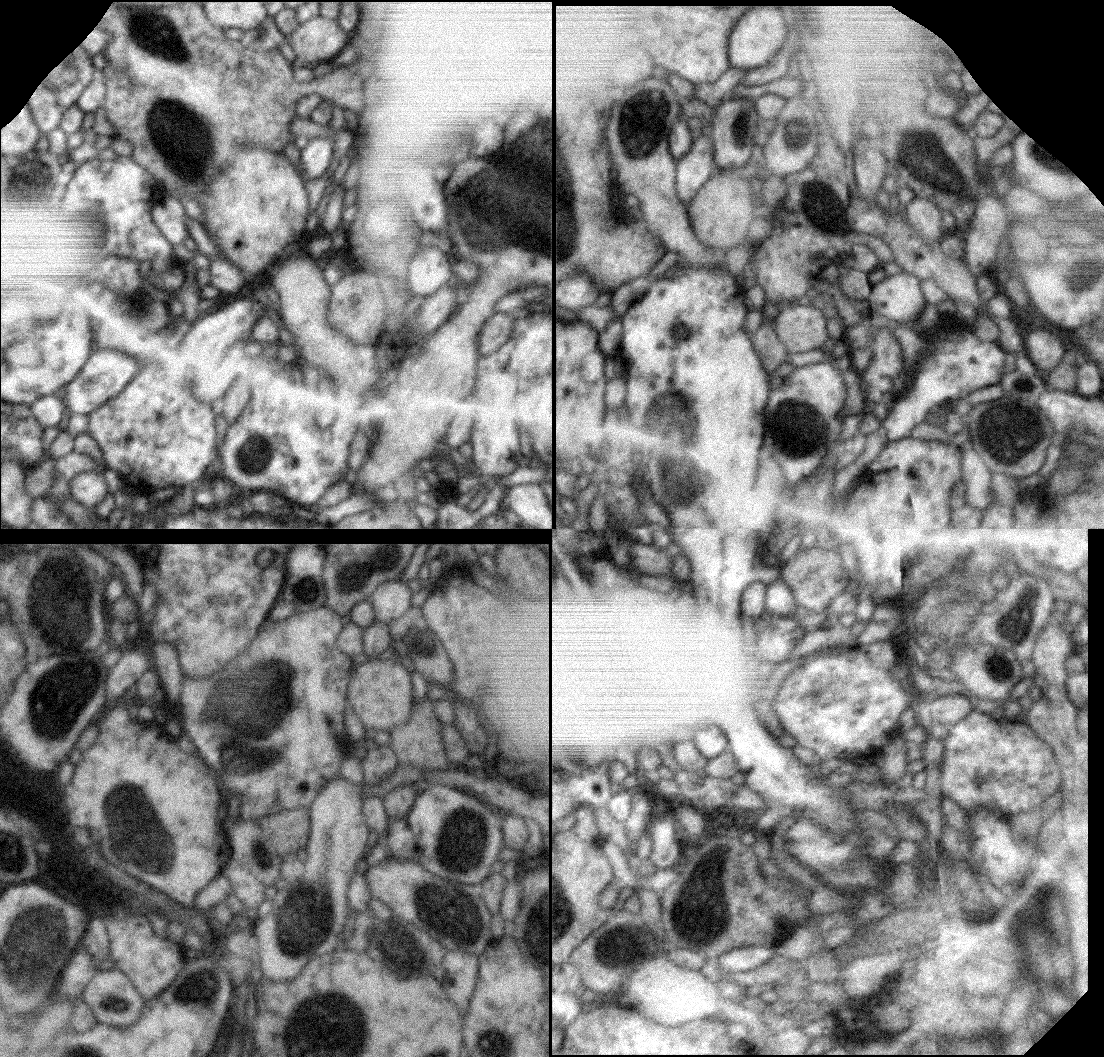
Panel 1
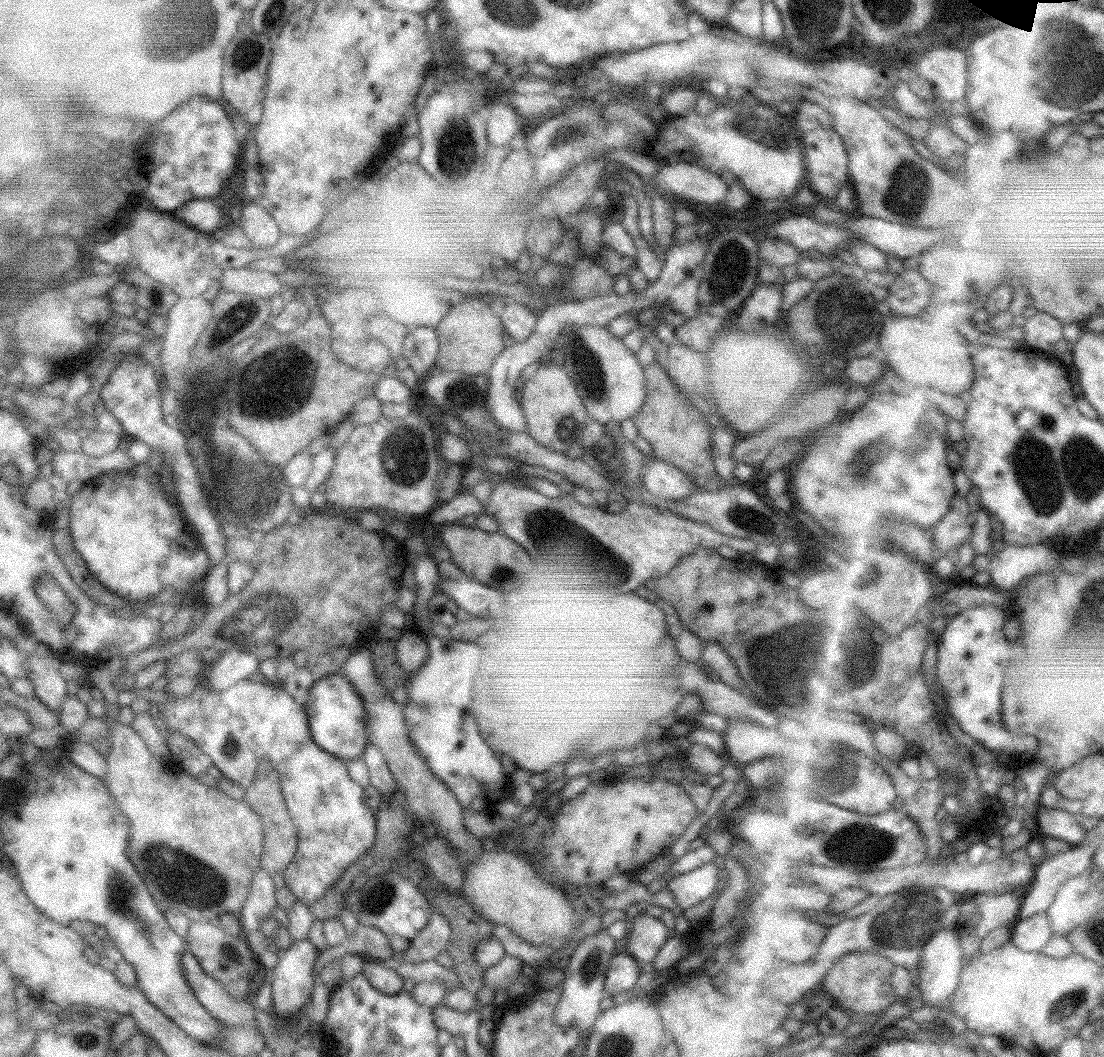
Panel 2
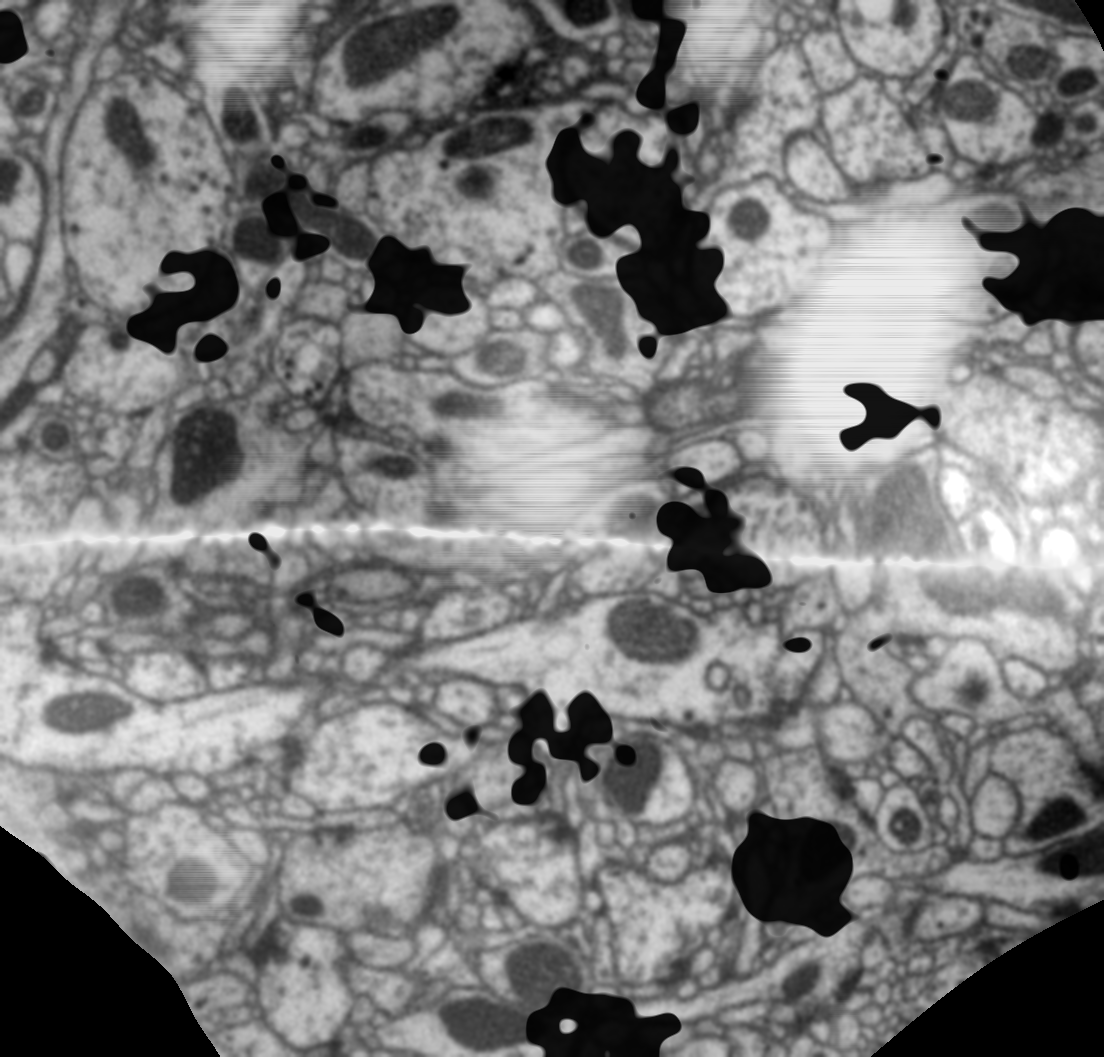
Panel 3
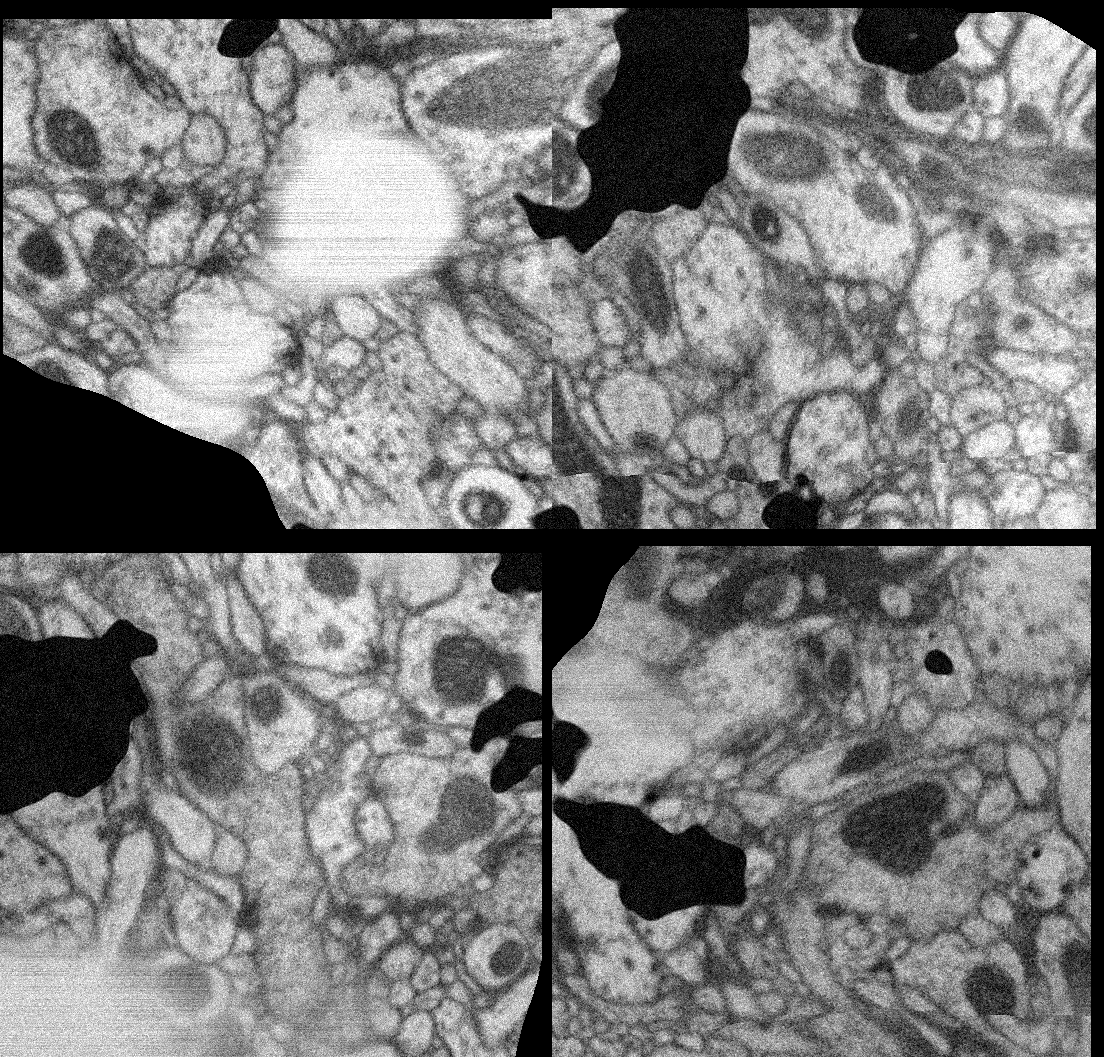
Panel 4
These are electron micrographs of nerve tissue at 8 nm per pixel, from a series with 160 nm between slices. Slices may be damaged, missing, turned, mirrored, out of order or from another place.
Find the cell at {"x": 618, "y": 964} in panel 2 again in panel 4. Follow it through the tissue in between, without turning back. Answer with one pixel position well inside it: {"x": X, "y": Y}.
{"x": 534, "y": 457}

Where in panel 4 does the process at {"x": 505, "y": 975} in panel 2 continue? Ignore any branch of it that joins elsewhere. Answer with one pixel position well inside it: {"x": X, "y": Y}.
{"x": 346, "y": 354}

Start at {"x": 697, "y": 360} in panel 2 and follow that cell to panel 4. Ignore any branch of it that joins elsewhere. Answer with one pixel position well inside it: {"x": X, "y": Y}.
{"x": 769, "y": 459}

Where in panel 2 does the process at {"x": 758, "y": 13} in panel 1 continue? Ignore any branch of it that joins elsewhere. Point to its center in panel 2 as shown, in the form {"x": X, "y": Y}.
{"x": 716, "y": 1035}

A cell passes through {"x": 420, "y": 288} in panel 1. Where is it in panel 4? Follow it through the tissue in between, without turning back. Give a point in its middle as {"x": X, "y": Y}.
{"x": 228, "y": 853}

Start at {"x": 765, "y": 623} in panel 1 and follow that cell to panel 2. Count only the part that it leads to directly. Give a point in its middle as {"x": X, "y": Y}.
{"x": 337, "y": 715}

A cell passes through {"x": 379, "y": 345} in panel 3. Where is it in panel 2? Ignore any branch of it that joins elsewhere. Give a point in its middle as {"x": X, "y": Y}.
{"x": 473, "y": 335}

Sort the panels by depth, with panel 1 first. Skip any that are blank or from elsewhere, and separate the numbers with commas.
1, 3, 4, 2

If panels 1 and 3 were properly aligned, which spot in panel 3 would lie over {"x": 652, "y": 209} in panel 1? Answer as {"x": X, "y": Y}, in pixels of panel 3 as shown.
{"x": 890, "y": 677}

